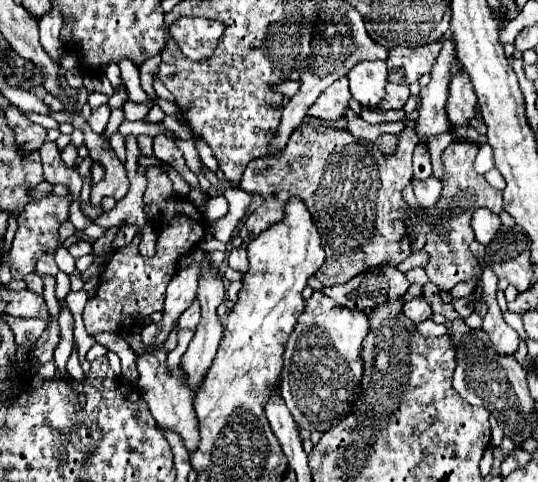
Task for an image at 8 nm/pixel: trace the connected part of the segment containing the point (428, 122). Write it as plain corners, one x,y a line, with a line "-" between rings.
445,39
441,57
431,69
431,81
421,89
421,109
415,121
415,133
419,145
427,145
429,137
449,131
449,121
445,121
445,97
449,95
449,61
453,61
453,41

